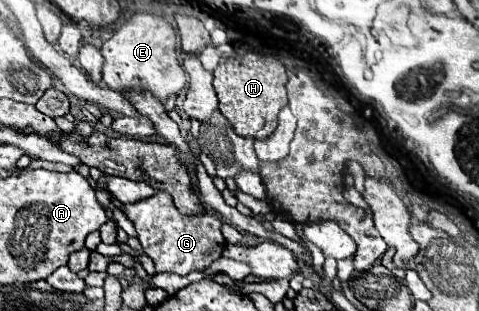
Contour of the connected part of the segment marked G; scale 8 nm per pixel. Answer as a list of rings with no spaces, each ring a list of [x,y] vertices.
[[[156,191],[152,197],[124,205],[122,213],[134,223],[138,231],[138,241],[142,243],[142,251],[154,261],[156,273],[176,273],[188,275],[190,271],[202,271],[212,261],[220,259],[222,249],[226,245],[220,225],[222,221],[212,213],[202,213],[196,217],[186,217],[178,213],[172,203],[172,197],[164,191]]]

